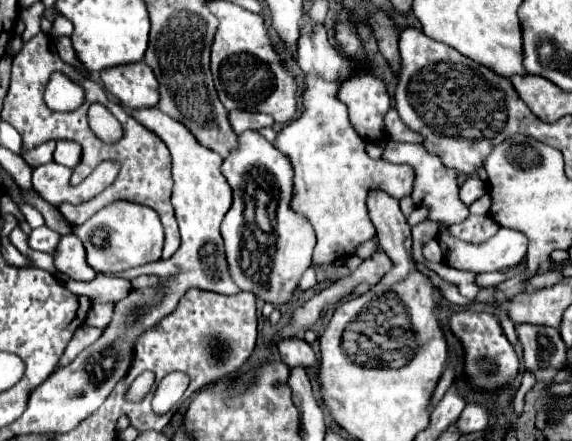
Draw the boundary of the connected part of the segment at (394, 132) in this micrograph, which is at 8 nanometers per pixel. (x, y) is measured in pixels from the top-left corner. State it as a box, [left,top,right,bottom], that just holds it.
[385,109,423,143]

